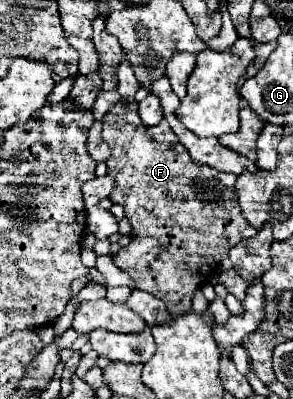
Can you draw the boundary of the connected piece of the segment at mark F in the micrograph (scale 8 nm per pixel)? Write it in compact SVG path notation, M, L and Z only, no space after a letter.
M119 101L115 103L109 113L101 119L103 131L101 137L111 147L111 155L106 161L107 173L115 177L115 193L111 199L125 207L125 215L131 219L133 225L133 243L123 247L115 257L113 263L125 271L137 289L149 291L151 295L159 297L171 317L179 313L187 313L191 309L191 297L195 289L207 283L213 273L217 271L219 263L227 257L229 249L237 245L239 239L251 237L257 231L245 221L243 211L235 197L235 175L227 175L215 171L211 167L199 167L191 161L187 149L179 143L171 127L161 121L155 127L147 127L139 121L137 103L133 101Z

